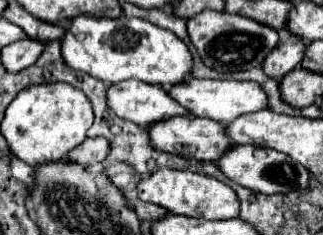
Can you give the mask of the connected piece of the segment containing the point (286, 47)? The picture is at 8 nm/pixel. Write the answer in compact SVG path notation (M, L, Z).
M280 30L278 34L280 34L280 40L276 48L266 56L262 68L268 76L280 80L302 62L306 52L306 42L286 30Z

